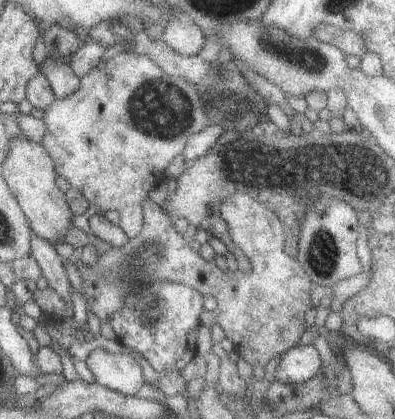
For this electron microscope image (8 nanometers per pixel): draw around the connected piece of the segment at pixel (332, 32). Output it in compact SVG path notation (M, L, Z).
M315 24L311 28L311 38L317 38L325 44L333 44L337 46L345 56L351 54L351 56L365 56L367 50L365 50L365 44L363 40L353 34L353 32L343 32L341 28L335 28L335 26L329 26L329 24Z

